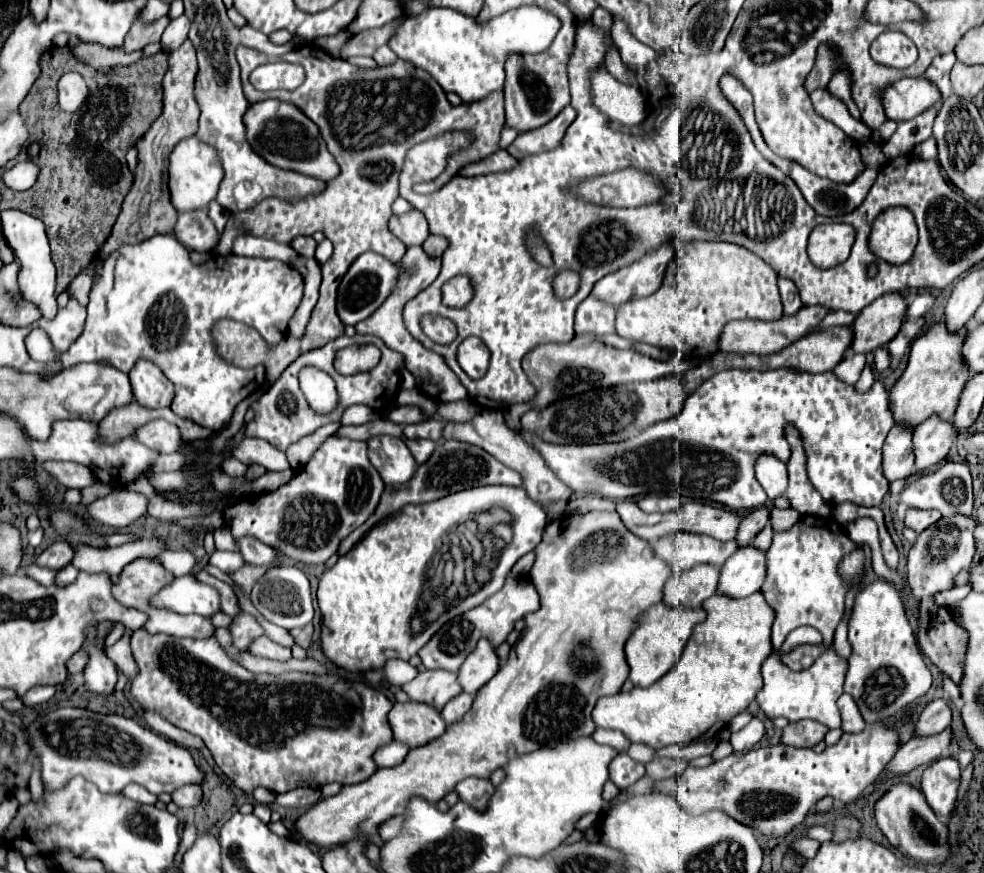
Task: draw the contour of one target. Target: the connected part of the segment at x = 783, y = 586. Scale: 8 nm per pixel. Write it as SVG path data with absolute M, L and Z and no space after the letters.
M804 516L788 532L776 532L768 548L768 574L762 586L768 604L776 612L772 626L772 648L780 652L786 634L798 626L812 626L822 636L824 648L832 646L836 626L846 614L846 594L850 584L840 576L838 568L844 556L858 550L860 544L852 542L834 518Z

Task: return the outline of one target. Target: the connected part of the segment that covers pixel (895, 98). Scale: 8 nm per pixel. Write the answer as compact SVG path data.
M902 78L884 90L882 102L888 120L904 122L922 114L928 106L936 106L942 98L934 82L926 78Z

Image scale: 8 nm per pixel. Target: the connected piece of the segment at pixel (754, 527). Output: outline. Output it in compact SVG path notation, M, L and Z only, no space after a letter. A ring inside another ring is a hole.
M768 508L750 510L750 512L744 516L742 524L740 524L740 530L738 530L738 536L736 536L738 544L740 544L740 546L748 546L750 540L752 540L768 522L770 522L770 510L768 510Z

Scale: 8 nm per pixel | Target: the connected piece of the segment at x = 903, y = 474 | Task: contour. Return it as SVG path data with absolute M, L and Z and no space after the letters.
M894 426L888 432L888 438L884 442L884 476L890 482L908 478L914 472L912 434L914 430L900 430L900 426Z

